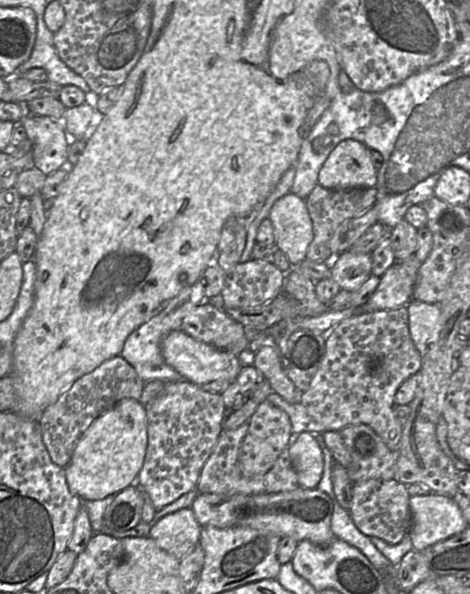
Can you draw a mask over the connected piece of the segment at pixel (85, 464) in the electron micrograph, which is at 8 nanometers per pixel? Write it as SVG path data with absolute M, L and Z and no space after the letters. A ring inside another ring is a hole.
M125 398L93 421L80 437L65 477L70 492L83 502L118 494L136 483L143 466L148 443L147 411L135 399Z

